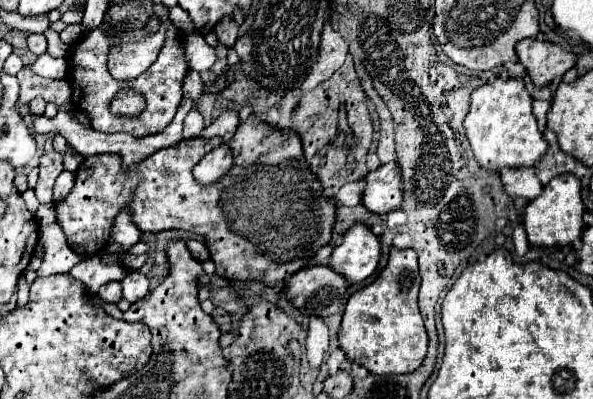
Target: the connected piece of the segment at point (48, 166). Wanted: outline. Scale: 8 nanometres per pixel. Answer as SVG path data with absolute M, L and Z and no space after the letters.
M50 151L50 153L44 153L40 157L40 177L38 177L38 185L36 185L36 197L40 203L50 203L52 201L52 187L54 187L54 181L56 177L64 171L64 165L62 165L62 153L58 151Z

